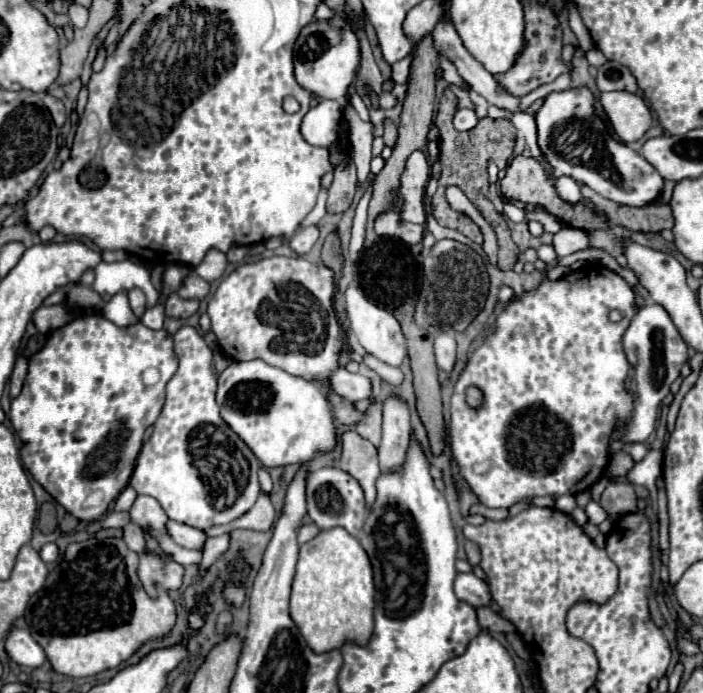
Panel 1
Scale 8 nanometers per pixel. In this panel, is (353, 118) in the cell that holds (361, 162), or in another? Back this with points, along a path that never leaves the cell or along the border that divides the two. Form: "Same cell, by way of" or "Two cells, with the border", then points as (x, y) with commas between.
Same cell, by way of (355, 140)

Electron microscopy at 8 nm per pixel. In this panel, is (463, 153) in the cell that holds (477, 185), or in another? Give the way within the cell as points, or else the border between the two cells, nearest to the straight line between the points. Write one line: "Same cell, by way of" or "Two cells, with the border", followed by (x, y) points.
Same cell, by way of (477, 172)

